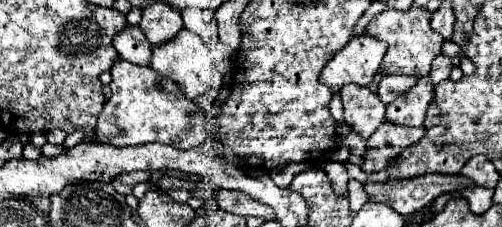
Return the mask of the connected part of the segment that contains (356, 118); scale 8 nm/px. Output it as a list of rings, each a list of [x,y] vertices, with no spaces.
[[[343,86],[343,118],[363,140],[385,122],[385,104],[365,86]]]

